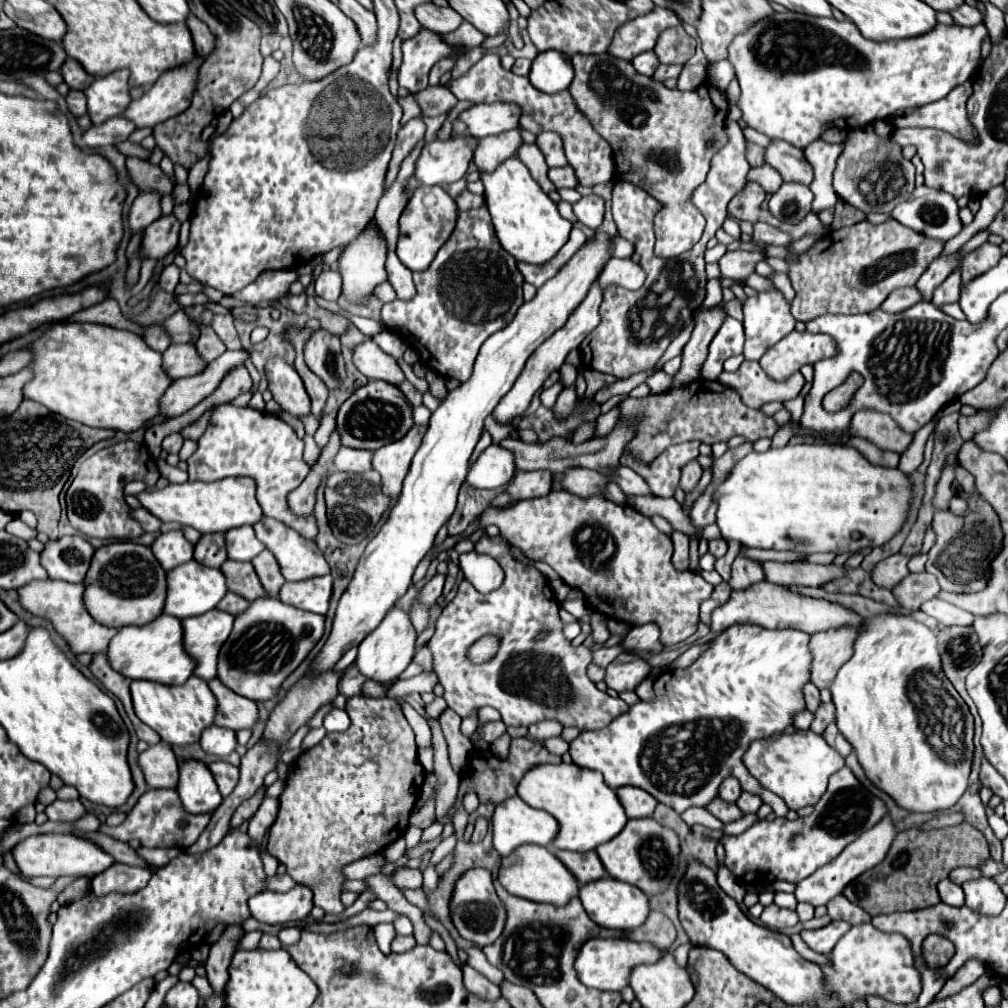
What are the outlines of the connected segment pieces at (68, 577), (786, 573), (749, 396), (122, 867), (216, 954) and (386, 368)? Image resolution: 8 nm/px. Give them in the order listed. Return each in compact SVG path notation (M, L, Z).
M62 536L46 542L40 556L50 578L80 584L86 578L94 552L84 536Z
M762 562L764 576L772 584L788 586L822 586L824 582L832 578L840 578L844 570L840 566L828 564L812 564L812 562L792 562L792 564L782 564L782 562Z
M746 360L736 372L722 372L718 376L718 382L728 388L736 388L744 404L748 404L750 408L760 408L762 404L772 400L784 402L796 398L804 386L804 376L800 372L794 372L792 376L788 376L788 380L778 382L772 380L758 362Z
M112 864L108 870L100 872L92 878L92 890L96 896L104 896L110 892L118 894L132 894L136 890L142 890L150 880L148 868L136 868L126 864Z
M228 926L226 932L222 934L222 938L210 948L210 956L206 960L206 972L208 972L208 982L214 990L214 994L218 998L224 1000L224 992L226 992L226 984L228 984L228 966L230 966L230 958L236 950L236 944L242 936L242 928L240 926Z
M366 340L352 350L354 366L370 380L384 380L398 384L404 380L404 374L396 360L388 356L374 340Z

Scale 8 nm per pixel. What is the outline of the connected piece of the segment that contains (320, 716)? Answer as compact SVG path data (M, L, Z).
M332 702L322 706L315 715L307 722L307 725L313 728L319 728L323 724L324 717L333 709Z

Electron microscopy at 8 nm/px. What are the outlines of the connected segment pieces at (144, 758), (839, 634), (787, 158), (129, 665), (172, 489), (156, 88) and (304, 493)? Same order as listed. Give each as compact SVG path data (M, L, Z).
M158 742L148 750L140 752L138 764L144 772L148 788L176 788L178 784L178 762L172 746Z
M852 626L830 628L822 632L814 632L810 636L810 652L812 652L812 672L810 682L816 688L828 688L836 670L852 656L852 644L858 630Z
M774 138L764 148L764 160L766 164L770 164L772 168L780 172L784 182L802 182L802 184L812 182L814 174L812 174L812 166L808 164L804 156L804 150L794 148L792 144L784 140Z
M160 614L160 620L154 620L146 626L124 626L120 632L110 640L108 646L108 660L112 668L132 680L152 680L160 684L184 684L194 668L196 662L186 654L182 646L182 624L180 618L170 614Z
M222 478L216 482L184 482L168 484L166 488L148 490L136 494L140 504L158 516L162 522L180 522L196 528L200 534L228 532L244 524L254 524L262 518L260 504L256 500L256 482L252 478Z
M194 58L186 68L176 68L172 72L164 72L160 80L156 80L154 86L148 88L148 92L142 94L142 98L132 100L124 112L124 118L128 118L136 128L154 128L156 124L184 112L190 104L192 92L194 92L194 82L196 82L196 72L200 68L202 60Z
M334 432L334 434L330 436L330 442L328 442L328 444L324 446L324 450L322 450L322 456L320 456L320 460L318 460L320 466L312 468L310 474L306 476L306 480L304 480L296 490L292 490L292 492L288 494L288 506L290 506L290 512L292 512L292 514L302 516L302 518L312 514L314 502L316 502L316 496L314 496L314 494L316 494L316 488L318 488L318 484L320 484L322 478L326 478L326 476L332 474L332 458L336 456L338 448L340 448L340 438L338 438L338 434Z

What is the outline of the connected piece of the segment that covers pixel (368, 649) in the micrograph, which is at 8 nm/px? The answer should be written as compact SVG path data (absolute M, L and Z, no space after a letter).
M394 606L392 610L388 610L388 614L384 616L384 620L376 626L376 630L372 630L360 644L358 644L358 656L356 656L356 666L358 670L370 678L370 680L378 680L378 682L394 682L398 680L400 672L412 662L414 656L414 646L416 646L416 632L414 626L410 624L408 614L400 608Z

